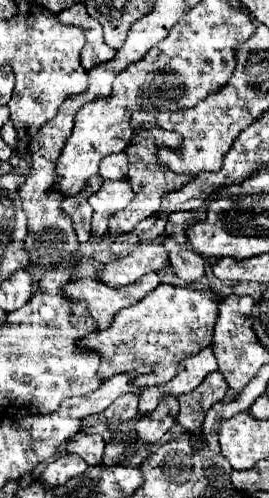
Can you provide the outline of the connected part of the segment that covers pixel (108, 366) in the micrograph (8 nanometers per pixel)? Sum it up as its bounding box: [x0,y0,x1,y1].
[79,284,221,388]

